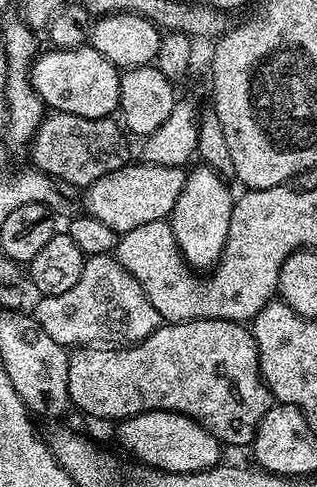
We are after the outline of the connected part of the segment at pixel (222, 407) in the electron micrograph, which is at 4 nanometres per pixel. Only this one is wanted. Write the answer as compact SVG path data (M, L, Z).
M204 317L201 321L180 321L177 323L164 323L162 326L143 341L131 344L129 347L78 347L68 357L68 395L71 406L75 410L83 409L90 417L103 417L111 423L119 419L134 417L138 413L147 413L157 409L167 409L169 413L183 413L198 421L223 446L246 445L249 446L254 439L254 433L262 421L262 416L272 404L270 390L262 380L262 368L258 366L258 344L254 341L254 334L245 324L236 321L218 321L215 317Z

